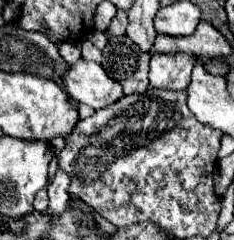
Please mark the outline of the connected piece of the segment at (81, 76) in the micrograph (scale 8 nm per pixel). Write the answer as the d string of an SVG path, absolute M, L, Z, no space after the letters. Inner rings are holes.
M80 60L72 64L64 76L64 84L72 98L94 110L106 108L106 104L114 104L114 100L124 96L118 80L110 78L98 62Z

